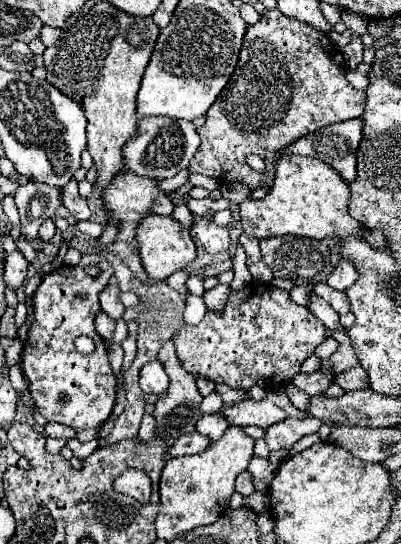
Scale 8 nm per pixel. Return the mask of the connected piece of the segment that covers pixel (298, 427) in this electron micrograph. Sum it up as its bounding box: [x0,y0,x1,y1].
[266,418,323,450]

